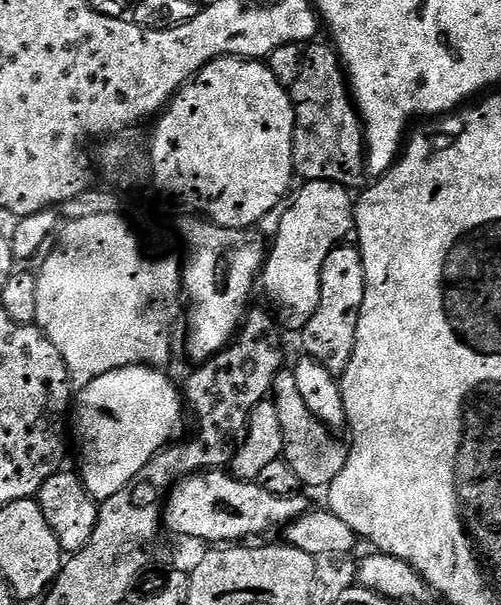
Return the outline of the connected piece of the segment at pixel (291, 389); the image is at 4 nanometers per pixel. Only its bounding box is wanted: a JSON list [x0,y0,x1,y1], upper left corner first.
[271,369,347,488]

